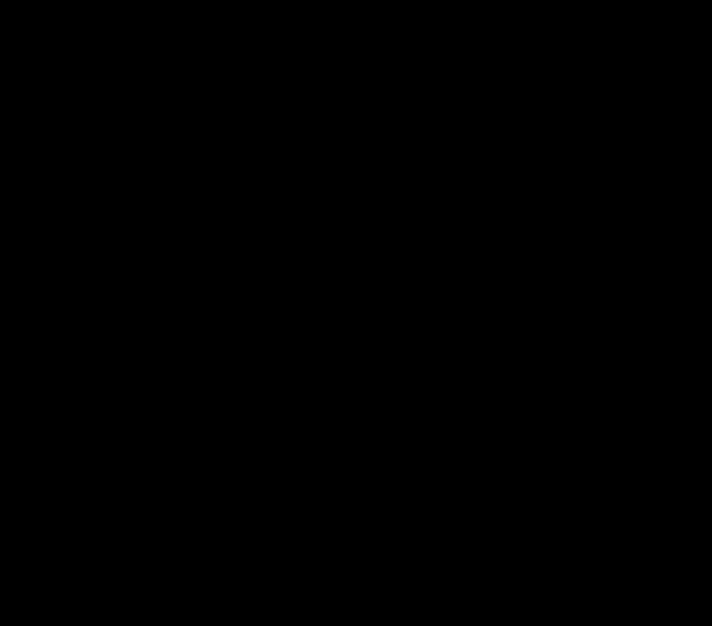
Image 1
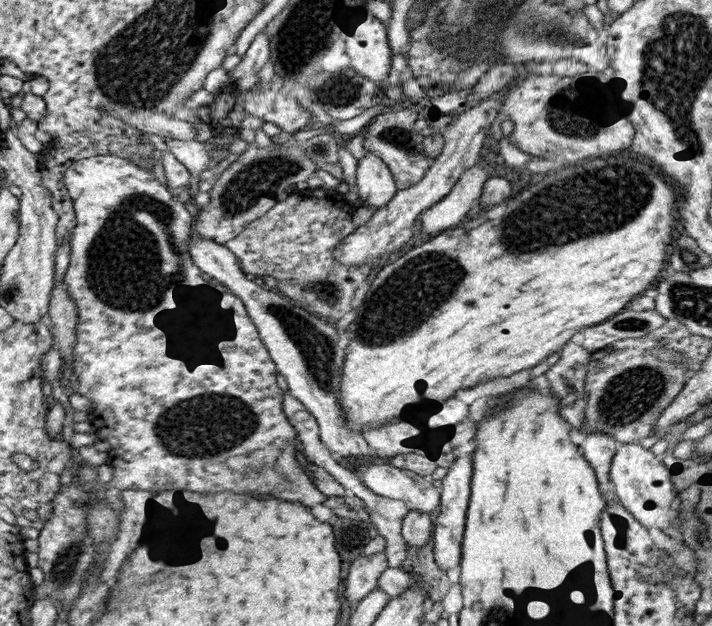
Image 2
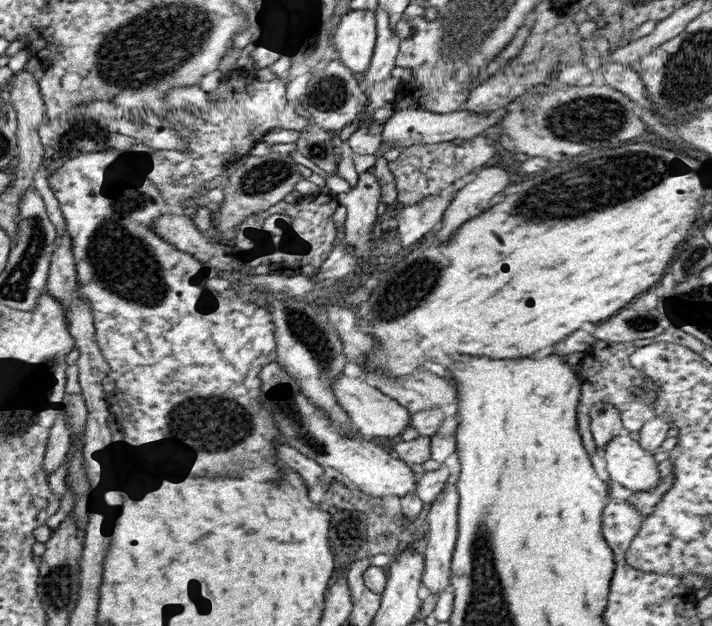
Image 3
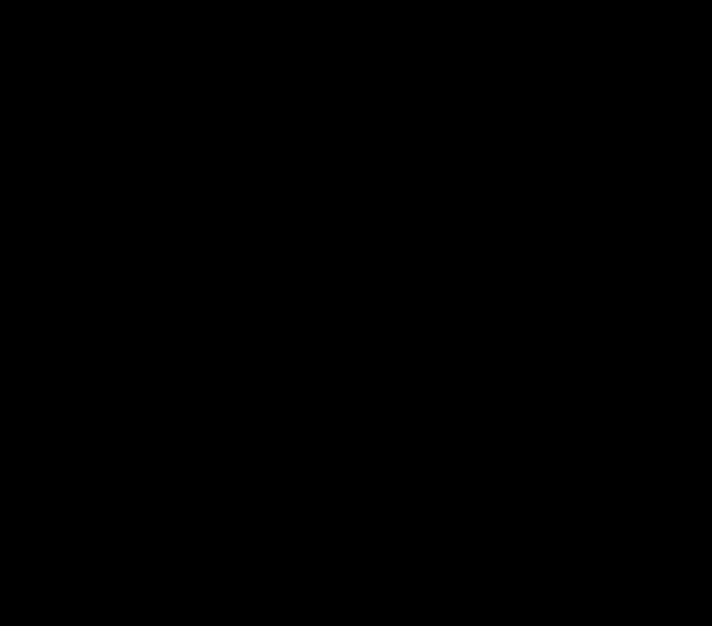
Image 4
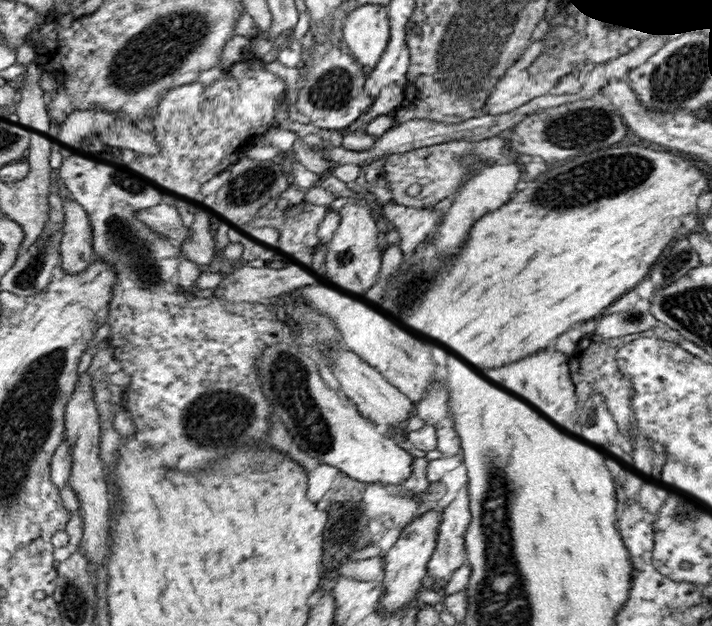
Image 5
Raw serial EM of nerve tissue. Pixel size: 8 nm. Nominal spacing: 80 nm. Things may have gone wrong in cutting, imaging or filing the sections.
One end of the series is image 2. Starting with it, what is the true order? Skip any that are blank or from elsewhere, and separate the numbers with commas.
2, 3, 5

